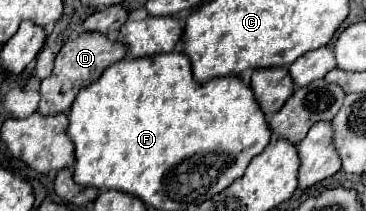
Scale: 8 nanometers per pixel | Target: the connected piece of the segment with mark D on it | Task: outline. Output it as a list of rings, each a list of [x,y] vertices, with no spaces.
[[[85,31],[75,39],[65,41],[65,45],[61,47],[57,59],[55,59],[55,69],[51,73],[51,77],[41,81],[41,103],[39,103],[39,113],[43,115],[57,115],[63,113],[71,107],[71,103],[75,101],[77,93],[91,85],[93,81],[97,81],[101,77],[101,73],[121,61],[127,55],[127,47],[125,43],[117,43],[111,41],[107,35],[95,33],[95,31]]]

